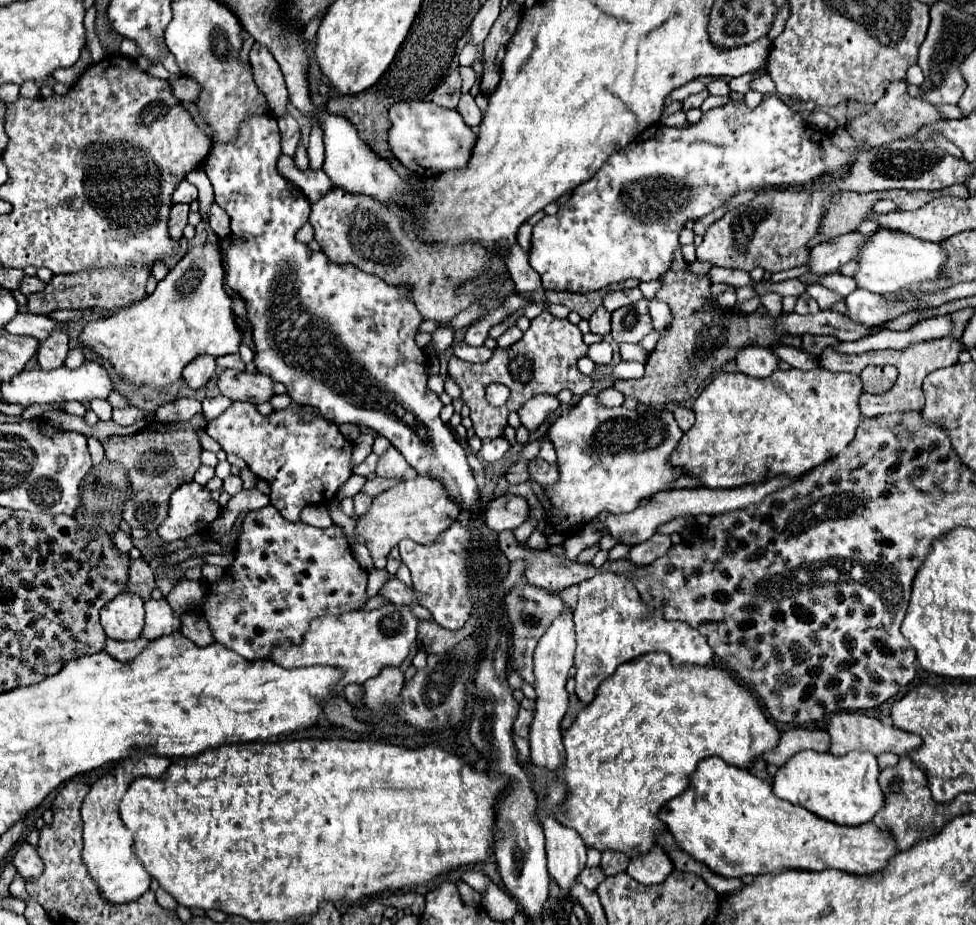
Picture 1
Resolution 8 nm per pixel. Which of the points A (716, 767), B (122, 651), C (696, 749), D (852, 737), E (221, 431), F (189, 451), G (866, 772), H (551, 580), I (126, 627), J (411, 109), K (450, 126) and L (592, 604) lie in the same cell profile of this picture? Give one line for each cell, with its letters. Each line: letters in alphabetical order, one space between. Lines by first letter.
A
B
C
D
E
F
G
H
I
J K
L

